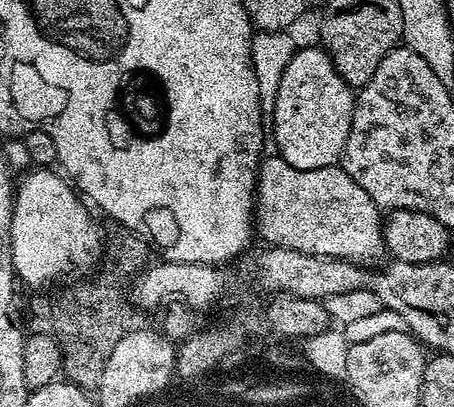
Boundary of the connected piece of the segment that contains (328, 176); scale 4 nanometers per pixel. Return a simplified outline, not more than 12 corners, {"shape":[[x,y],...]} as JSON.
{"shape":[[279,154],[256,174],[265,245],[352,264],[386,256],[382,209],[333,166]]}

